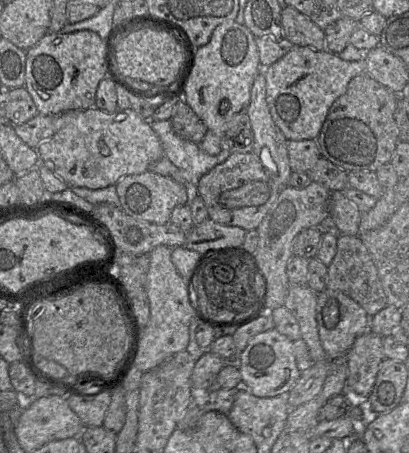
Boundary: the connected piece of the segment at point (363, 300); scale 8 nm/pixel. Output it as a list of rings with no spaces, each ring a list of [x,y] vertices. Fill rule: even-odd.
[[[338,236],[336,254],[327,267],[326,288],[352,298],[369,317],[375,316],[388,305],[375,263],[359,236]]]

